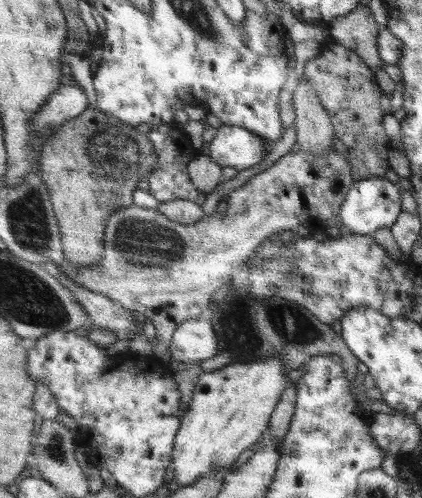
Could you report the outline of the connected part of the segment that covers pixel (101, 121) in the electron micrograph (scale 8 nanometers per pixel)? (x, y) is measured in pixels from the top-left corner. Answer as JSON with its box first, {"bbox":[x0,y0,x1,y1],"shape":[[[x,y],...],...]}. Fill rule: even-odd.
{"bbox":[39,104,158,268],"shape":[[[88,104],[86,110],[82,111],[80,116],[76,116],[76,118],[63,123],[61,127],[53,132],[46,142],[44,142],[40,156],[39,178],[44,180],[44,186],[48,188],[48,194],[51,195],[51,204],[54,207],[56,218],[59,220],[60,234],[63,236],[63,248],[64,254],[66,255],[64,264],[74,266],[74,268],[88,268],[88,266],[92,266],[92,264],[98,264],[98,262],[104,258],[104,234],[106,233],[107,223],[110,221],[111,215],[133,204],[133,194],[138,188],[140,180],[142,180],[142,178],[147,179],[148,174],[153,170],[154,166],[156,166],[156,157],[158,156],[156,156],[156,152],[154,152],[154,148],[152,148],[152,142],[147,140],[146,136],[138,132],[137,126],[120,122],[120,120],[114,118],[112,114],[102,112],[98,110],[96,106]]]}

